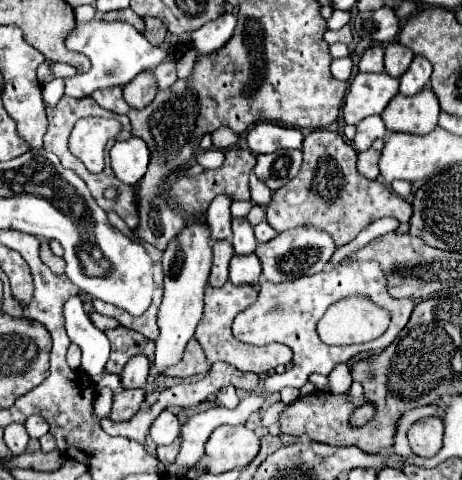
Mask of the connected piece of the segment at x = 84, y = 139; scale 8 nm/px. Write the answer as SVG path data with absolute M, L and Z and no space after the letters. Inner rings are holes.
M86 117L80 119L69 137L68 147L74 157L78 157L88 171L100 173L104 169L104 147L108 139L120 133L120 123L116 119Z

